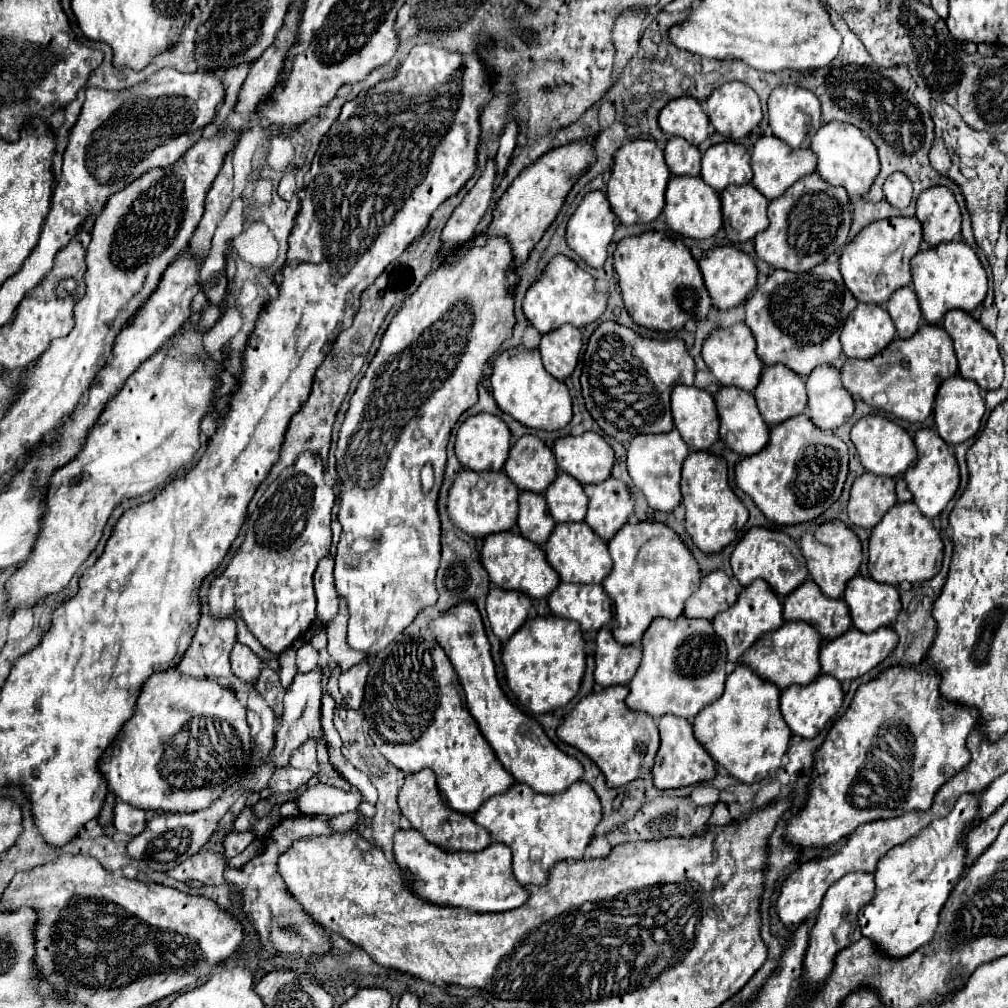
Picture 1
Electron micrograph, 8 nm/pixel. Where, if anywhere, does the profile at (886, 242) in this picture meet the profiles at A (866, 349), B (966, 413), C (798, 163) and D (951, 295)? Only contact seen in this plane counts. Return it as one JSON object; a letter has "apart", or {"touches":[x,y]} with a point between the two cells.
{"A":{"touches":[871,303]},"B":"apart","C":"apart","D":{"touches":[910,269]}}

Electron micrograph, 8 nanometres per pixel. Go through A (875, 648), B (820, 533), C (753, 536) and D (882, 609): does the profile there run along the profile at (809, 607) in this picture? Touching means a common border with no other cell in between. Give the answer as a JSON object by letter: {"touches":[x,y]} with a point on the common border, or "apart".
{"A":{"touches":[837,636]},"B":{"touches":[821,590]},"C":{"touches":[795,588]},"D":{"touches":[848,610]}}

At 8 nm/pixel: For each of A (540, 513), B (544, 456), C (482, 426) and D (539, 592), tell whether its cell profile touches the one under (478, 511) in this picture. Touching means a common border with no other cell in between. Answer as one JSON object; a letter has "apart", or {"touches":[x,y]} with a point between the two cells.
{"A":{"touches":[518,509]},"B":{"touches":[511,480]},"C":{"touches":[482,471]},"D":{"touches":[496,533]}}

